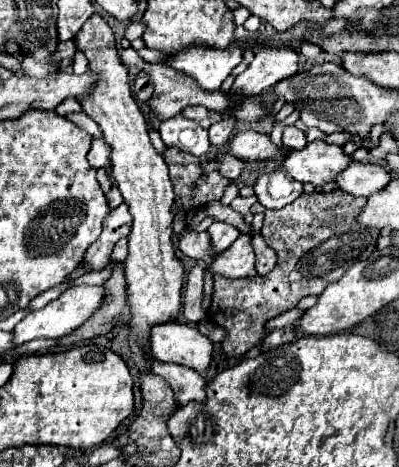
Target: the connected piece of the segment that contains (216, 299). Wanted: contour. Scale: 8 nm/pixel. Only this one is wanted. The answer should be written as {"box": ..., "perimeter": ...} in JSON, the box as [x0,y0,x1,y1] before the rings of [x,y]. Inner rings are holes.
{"box":[209,191,377,357],"perimeter":[[[313,191],[303,193],[293,203],[265,211],[263,237],[275,249],[279,261],[265,277],[225,279],[215,275],[215,293],[211,303],[209,321],[223,327],[227,337],[223,349],[231,357],[239,357],[253,347],[259,347],[265,331],[263,323],[297,305],[301,297],[321,295],[327,283],[339,281],[343,273],[357,261],[367,259],[375,251],[377,229],[361,231],[365,227],[355,223],[365,199],[353,197],[343,191]]]}

